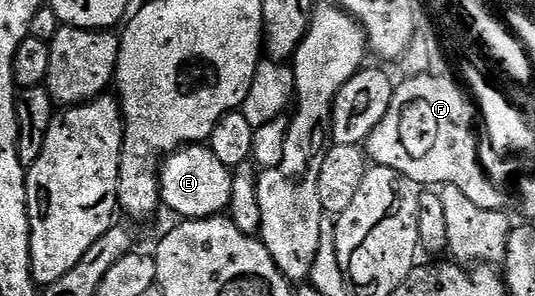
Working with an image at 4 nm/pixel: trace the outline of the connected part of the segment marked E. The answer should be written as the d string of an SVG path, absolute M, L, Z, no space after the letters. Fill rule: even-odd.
M185 145L163 160L158 172L160 177L160 201L181 220L208 219L211 215L227 212L232 188L232 171L218 157L214 157L207 145Z

